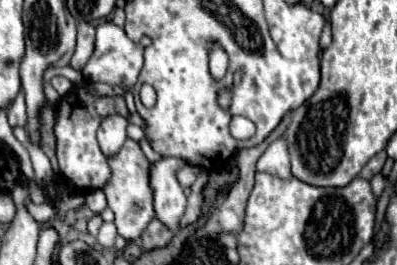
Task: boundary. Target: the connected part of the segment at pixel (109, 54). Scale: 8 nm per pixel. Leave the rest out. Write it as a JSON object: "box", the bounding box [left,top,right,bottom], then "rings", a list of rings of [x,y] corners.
{"box":[83,22,143,90],"rings":[[[101,22],[97,26],[97,42],[95,42],[95,52],[89,58],[89,62],[83,68],[83,78],[85,80],[103,80],[107,84],[117,84],[125,90],[129,90],[139,76],[139,70],[143,66],[143,48],[127,38],[123,28],[115,26],[113,22]]]}

